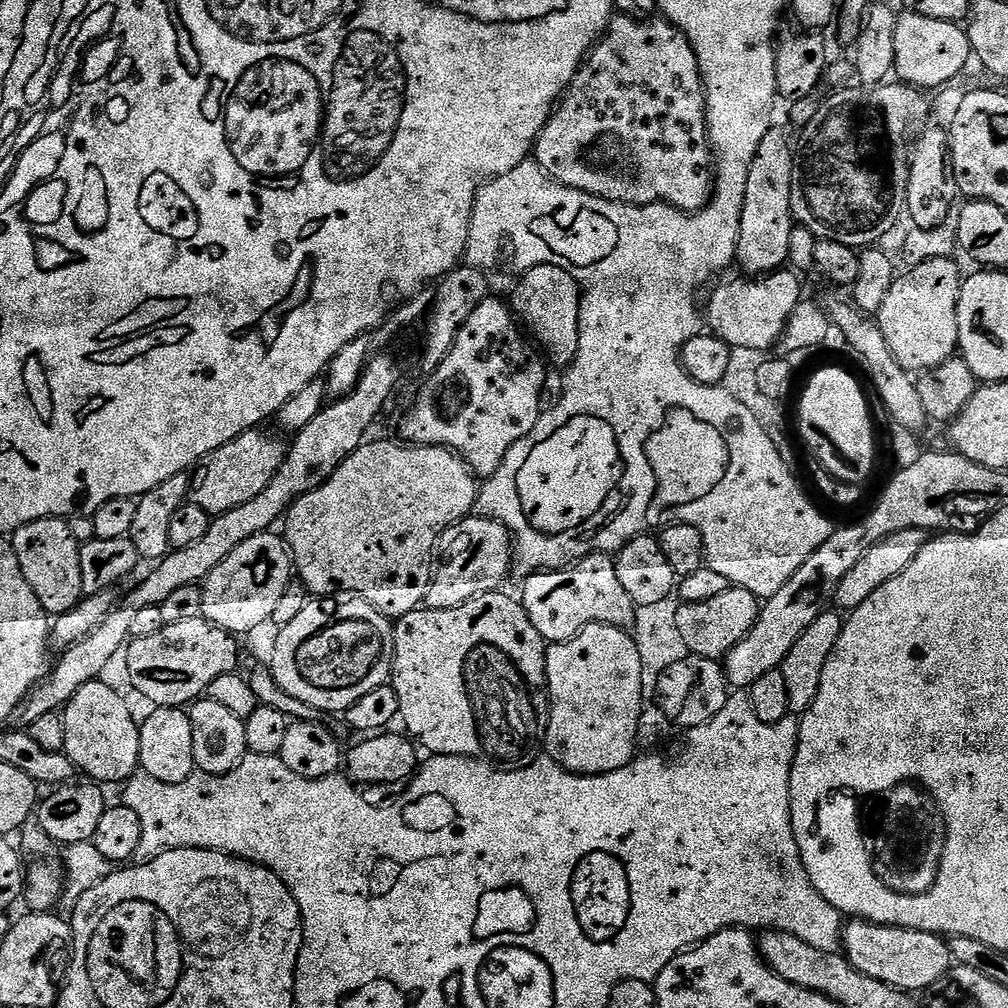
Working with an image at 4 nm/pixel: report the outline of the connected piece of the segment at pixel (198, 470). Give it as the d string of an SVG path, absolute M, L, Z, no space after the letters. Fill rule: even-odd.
M264 430L243 432L196 465L190 476L191 503L202 506L202 510L214 517L234 510L234 506L242 506L242 502L250 502L250 498L262 494L262 490L270 486L274 474L278 474L282 466L285 455L285 441L283 444L282 441L267 436Z

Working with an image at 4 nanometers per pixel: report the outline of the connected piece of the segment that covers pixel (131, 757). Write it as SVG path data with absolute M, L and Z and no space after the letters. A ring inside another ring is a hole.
M98 679L82 686L63 709L66 726L63 753L72 759L74 767L88 775L85 777L89 781L123 785L131 781L140 768L140 730L127 702L104 683Z

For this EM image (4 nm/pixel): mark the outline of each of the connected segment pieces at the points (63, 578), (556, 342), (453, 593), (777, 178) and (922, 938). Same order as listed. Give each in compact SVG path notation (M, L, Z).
M67 519L35 520L11 533L10 539L16 551L18 566L22 566L22 574L26 582L30 582L30 590L34 590L38 602L42 602L49 617L62 616L80 603L84 596L81 543L74 538L74 534L70 534Z
M543 264L527 269L512 292L510 307L519 323L534 337L535 343L546 353L547 359L567 366L574 362L578 354L578 334L580 333L580 286L576 279L558 266Z
M465 516L444 531L439 547L442 551L434 568L426 601L430 608L457 608L470 602L470 598L503 589L508 571L511 573L514 568L513 533L498 521L489 520L487 516Z
M774 126L762 138L762 146L758 146L758 154L754 158L754 166L750 166L750 178L746 178L746 202L742 202L742 222L736 243L737 265L745 268L745 273L759 278L769 272L783 269L788 264L790 254L790 234L794 227L792 218L792 169L794 167L794 144L788 141L786 133L780 126Z
M857 919L849 924L852 925L844 928L843 951L855 968L862 970L862 974L870 974L870 978L878 978L878 982L886 982L905 993L913 994L919 988L931 989L939 985L953 967L948 940L937 936L935 932L887 928L885 924L870 924Z

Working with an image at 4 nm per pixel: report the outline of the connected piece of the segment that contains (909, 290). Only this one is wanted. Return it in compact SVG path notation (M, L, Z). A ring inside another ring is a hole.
M946 257L934 258L922 262L916 267L909 267L904 273L897 275L894 286L890 286L890 294L886 294L886 302L882 302L878 313L878 323L886 342L890 342L890 350L894 350L894 358L909 372L919 374L936 368L942 362L953 359L958 352L958 298L962 275L955 259Z

